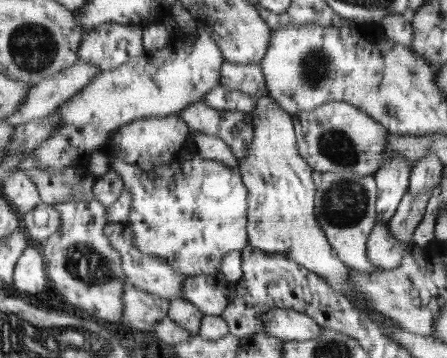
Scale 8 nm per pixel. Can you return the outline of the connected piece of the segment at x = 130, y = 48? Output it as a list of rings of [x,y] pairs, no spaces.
[[[117,22],[101,24],[84,35],[78,62],[95,64],[109,71],[133,60],[144,51],[141,24],[123,26]]]

